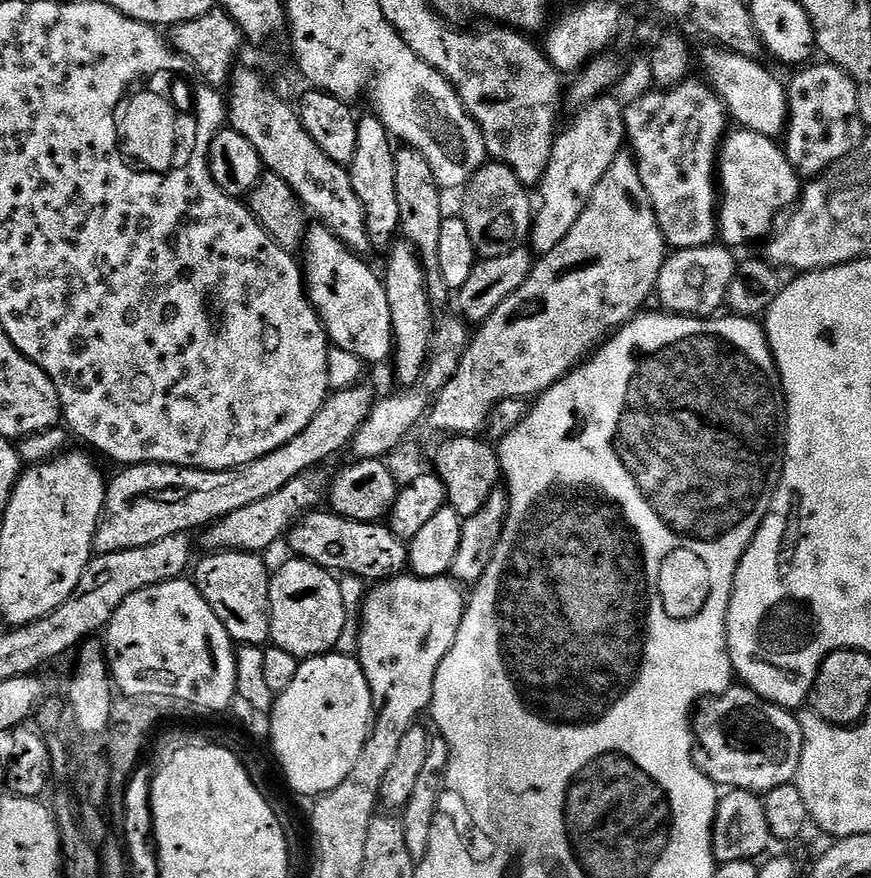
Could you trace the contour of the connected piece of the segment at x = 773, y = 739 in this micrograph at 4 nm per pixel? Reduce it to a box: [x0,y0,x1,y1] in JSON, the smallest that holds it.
[694,686,804,794]

